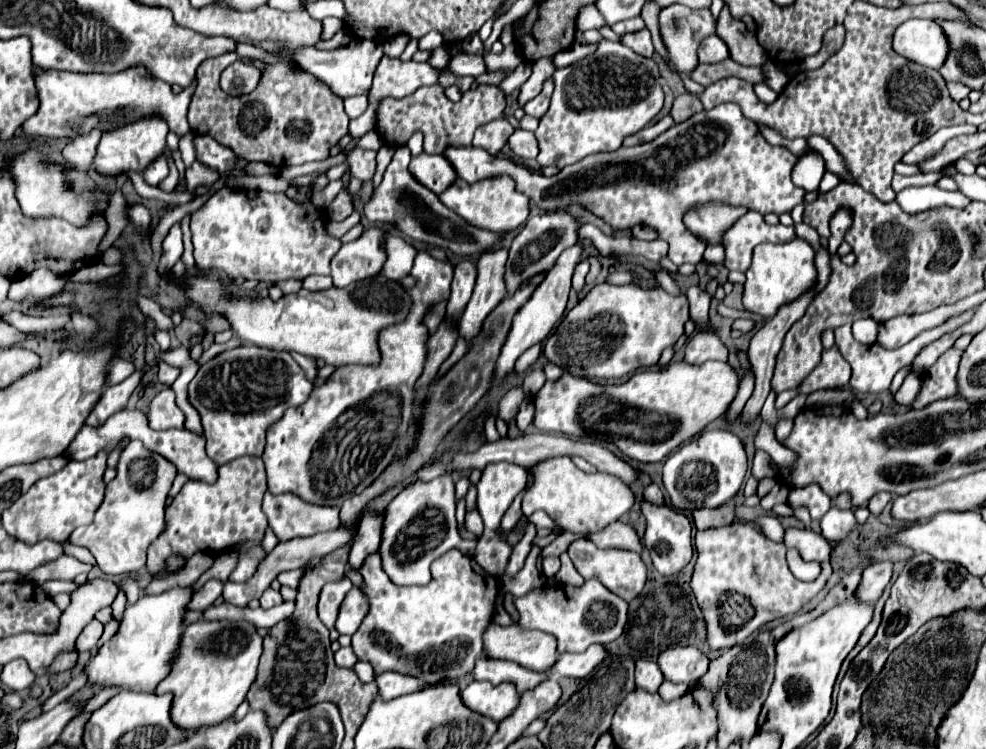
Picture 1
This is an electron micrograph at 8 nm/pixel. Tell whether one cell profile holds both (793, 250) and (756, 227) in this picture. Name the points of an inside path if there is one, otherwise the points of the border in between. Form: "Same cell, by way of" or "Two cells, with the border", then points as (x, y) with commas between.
Two cells, with the border (745, 273), (749, 269), (749, 266), (751, 265), (752, 253), (759, 244), (784, 244), (787, 243), (789, 240), (794, 240), (796, 237)

